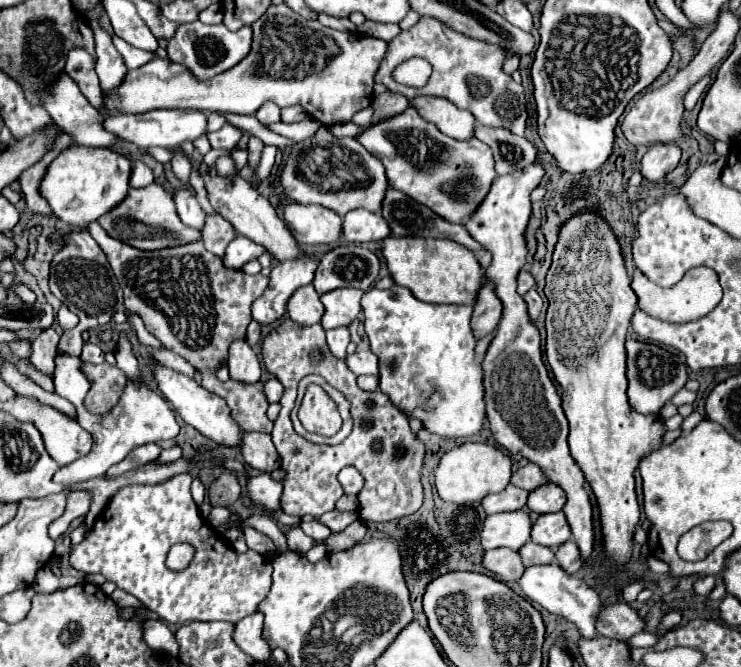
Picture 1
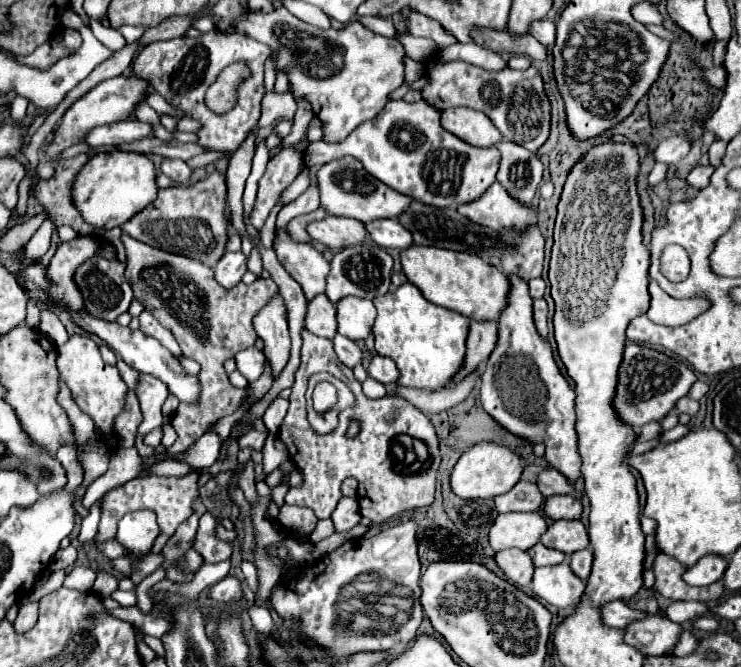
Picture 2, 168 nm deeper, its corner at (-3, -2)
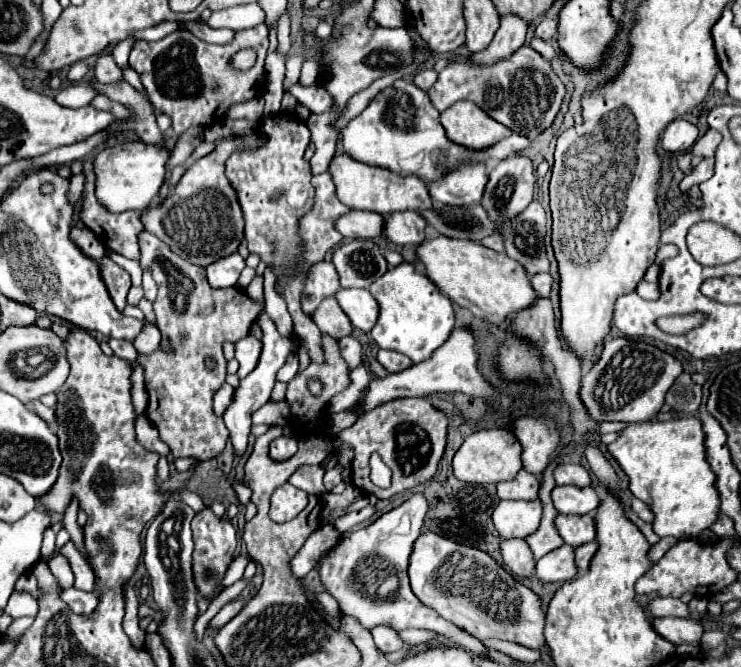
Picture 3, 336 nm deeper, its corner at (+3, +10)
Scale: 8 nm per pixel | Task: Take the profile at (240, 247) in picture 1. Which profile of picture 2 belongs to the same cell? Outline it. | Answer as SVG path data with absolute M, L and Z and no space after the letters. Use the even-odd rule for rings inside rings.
M227 252L223 260L219 260L219 264L213 268L213 272L215 280L223 288L235 288L241 282L243 274L247 272L247 260L243 252Z

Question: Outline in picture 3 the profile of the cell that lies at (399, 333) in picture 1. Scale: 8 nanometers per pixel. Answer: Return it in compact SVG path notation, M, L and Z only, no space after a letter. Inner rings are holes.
M409 262L389 268L379 280L373 282L369 292L379 304L379 318L371 330L371 338L379 348L389 348L409 356L413 364L427 360L441 344L445 344L455 328L453 302Z

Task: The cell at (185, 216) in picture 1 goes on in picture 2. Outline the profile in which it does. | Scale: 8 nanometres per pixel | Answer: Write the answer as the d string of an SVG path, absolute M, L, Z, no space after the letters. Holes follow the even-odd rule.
M163 158L159 170L161 170L165 176L169 176L169 178L173 178L173 180L177 180L177 182L185 182L185 180L189 178L189 174L191 174L189 166L187 166L183 160L175 160L175 158Z

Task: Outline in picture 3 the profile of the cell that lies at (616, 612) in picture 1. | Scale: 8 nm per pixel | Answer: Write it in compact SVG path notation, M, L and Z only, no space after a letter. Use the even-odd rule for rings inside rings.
M649 616L649 620L651 620L653 630L659 632L659 636L663 636L675 646L677 644L699 644L701 634L703 634L703 626L693 620L681 620L675 616L667 616L667 618Z

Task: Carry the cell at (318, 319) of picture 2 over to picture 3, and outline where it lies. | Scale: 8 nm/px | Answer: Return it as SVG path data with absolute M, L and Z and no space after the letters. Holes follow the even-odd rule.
M325 298L319 306L317 306L317 310L313 312L313 322L317 324L317 328L321 330L321 332L327 332L327 334L331 334L333 338L341 338L341 336L347 336L347 334L351 334L351 330L353 330L353 326L351 326L351 322L349 322L349 318L345 316L345 312L339 308L339 304L337 304L337 300L335 298Z

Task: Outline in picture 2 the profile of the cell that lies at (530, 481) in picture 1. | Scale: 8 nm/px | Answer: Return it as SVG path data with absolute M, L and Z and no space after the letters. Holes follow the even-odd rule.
M543 470L539 474L537 486L545 498L555 496L555 494L573 494L575 492L575 486L557 470Z

